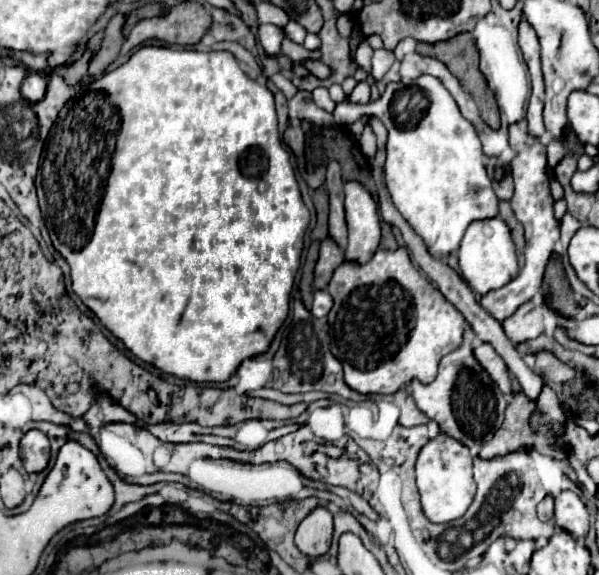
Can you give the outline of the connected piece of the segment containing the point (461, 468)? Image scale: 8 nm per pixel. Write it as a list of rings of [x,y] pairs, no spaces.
[[[438,434],[418,454],[416,486],[418,486],[420,500],[422,500],[422,510],[430,522],[446,524],[446,522],[452,522],[464,516],[464,512],[472,504],[472,496],[476,494],[476,482],[472,478],[470,450],[458,440],[452,440],[446,434]]]

